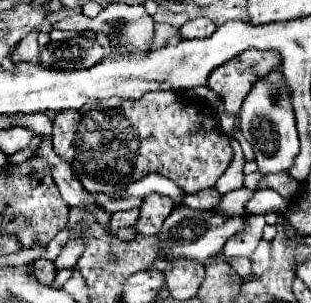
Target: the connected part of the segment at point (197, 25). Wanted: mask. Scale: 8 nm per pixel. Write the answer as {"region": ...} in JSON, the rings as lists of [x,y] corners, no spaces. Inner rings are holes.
{"region":[[[193,18],[193,20],[185,22],[185,24],[179,28],[179,34],[181,34],[183,38],[193,40],[193,38],[207,38],[207,36],[211,36],[215,30],[217,30],[217,28],[215,28],[215,24],[213,24],[209,18]]]}

